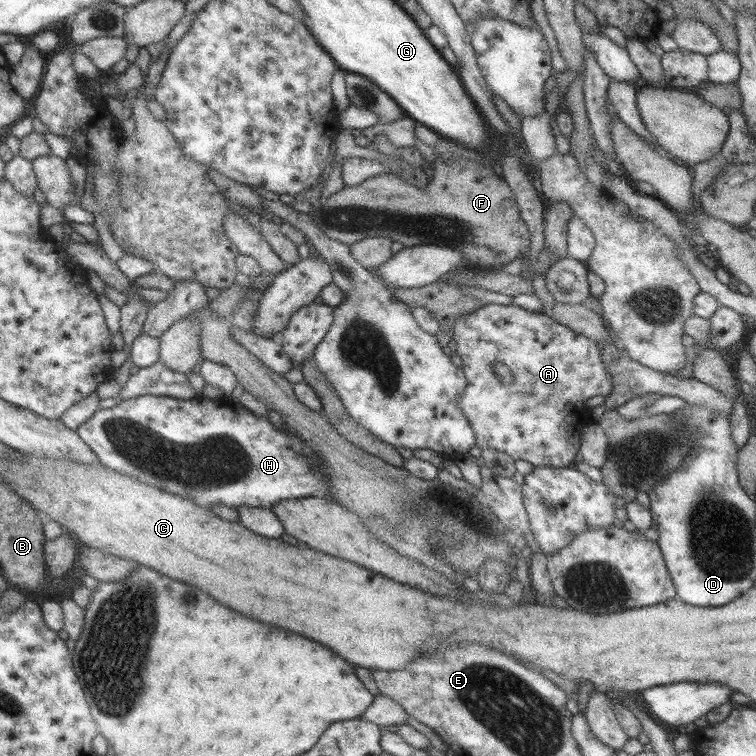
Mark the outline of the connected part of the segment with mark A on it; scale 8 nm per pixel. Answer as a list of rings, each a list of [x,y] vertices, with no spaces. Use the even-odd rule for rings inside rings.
[[[485,304],[479,306],[477,310],[473,310],[473,312],[461,314],[461,316],[453,322],[451,345],[452,353],[459,356],[462,360],[461,370],[463,370],[465,380],[467,380],[467,386],[463,389],[456,404],[461,408],[463,416],[467,418],[469,426],[473,429],[477,448],[495,448],[495,450],[507,454],[507,456],[510,456],[513,460],[525,460],[525,462],[530,462],[534,467],[555,466],[555,468],[565,468],[573,465],[573,458],[575,458],[575,454],[577,454],[580,447],[581,430],[591,422],[591,418],[585,418],[585,414],[587,414],[585,402],[596,395],[607,396],[611,388],[613,388],[609,371],[605,369],[605,365],[603,365],[603,361],[601,361],[601,351],[599,351],[599,347],[597,347],[597,343],[595,343],[594,340],[573,332],[569,327],[553,321],[551,317],[545,315],[543,312],[531,312],[531,310],[525,310],[513,304]],[[493,362],[499,362],[499,364],[503,364],[503,366],[507,366],[507,368],[511,370],[513,374],[511,383],[497,384],[491,378],[488,367],[491,366]]]

